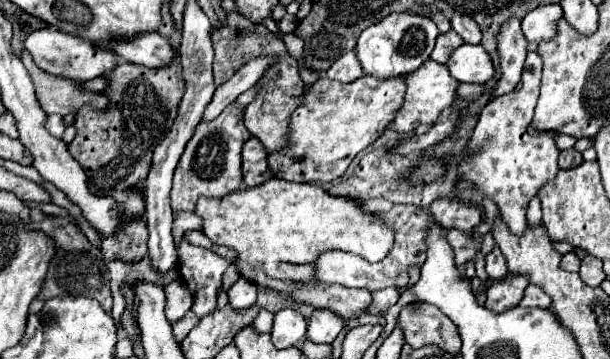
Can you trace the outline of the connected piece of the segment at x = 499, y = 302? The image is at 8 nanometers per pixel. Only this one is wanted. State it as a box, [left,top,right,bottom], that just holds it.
[486,275,530,313]

